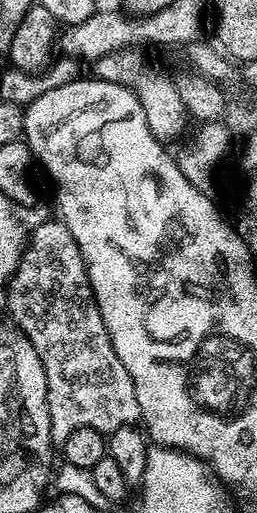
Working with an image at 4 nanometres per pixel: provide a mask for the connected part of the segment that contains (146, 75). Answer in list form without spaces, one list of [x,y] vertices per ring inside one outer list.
[[[138,47],[122,48],[95,60],[94,73],[97,80],[112,82],[118,86],[125,86],[139,99],[146,114],[146,123],[149,124],[150,133],[165,145],[170,145],[176,136],[183,133],[190,118],[185,111],[185,104],[179,98],[175,82],[150,65]]]

